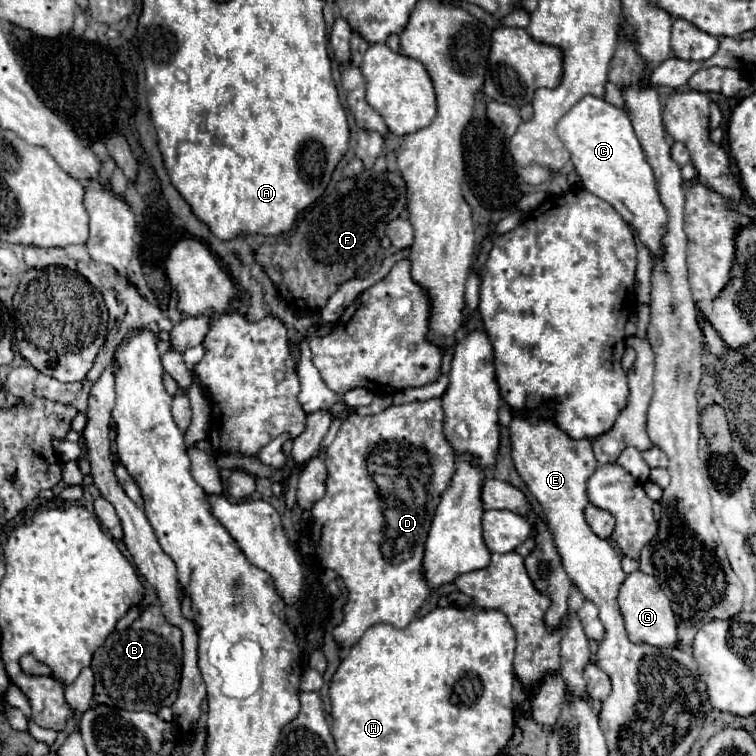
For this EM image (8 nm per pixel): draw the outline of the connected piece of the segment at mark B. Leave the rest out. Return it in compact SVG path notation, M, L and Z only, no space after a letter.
M149 606L127 630L115 630L105 640L93 656L91 670L95 674L95 704L157 714L159 708L171 706L177 698L177 674L181 674L181 632L165 622L159 606Z

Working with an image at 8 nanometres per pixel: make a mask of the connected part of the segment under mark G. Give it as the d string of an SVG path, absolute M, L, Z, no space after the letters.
M633 572L625 578L621 590L619 590L619 608L625 620L625 630L629 634L629 640L633 642L645 642L651 646L673 646L677 640L677 624L671 610L671 602L665 596L665 592L657 586L655 578L643 572Z

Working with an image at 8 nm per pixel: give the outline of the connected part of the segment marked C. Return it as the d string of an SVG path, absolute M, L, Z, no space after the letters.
M585 96L559 120L557 136L569 150L583 188L609 202L623 216L623 220L637 230L639 240L649 248L649 252L659 256L667 212L659 200L651 166L643 156L627 112L605 102L603 98Z

